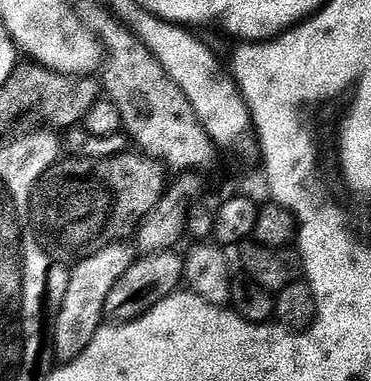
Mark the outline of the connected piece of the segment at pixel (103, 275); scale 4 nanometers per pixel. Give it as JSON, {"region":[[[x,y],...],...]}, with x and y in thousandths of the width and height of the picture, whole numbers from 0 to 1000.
{"region":[[[307,635],[283,643],[208,690],[213,696],[197,709],[167,772],[167,787],[146,835],[146,866],[140,871],[137,864],[135,871],[135,908],[137,913],[143,908],[159,953],[183,953],[216,929],[275,856],[286,780],[367,680],[367,667],[356,661],[348,640]]]}

